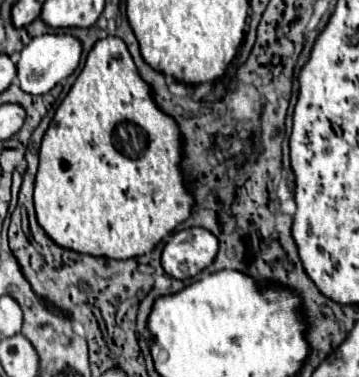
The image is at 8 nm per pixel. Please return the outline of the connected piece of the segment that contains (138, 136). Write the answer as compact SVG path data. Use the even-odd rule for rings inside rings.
M99 39L43 135L33 193L37 221L47 237L63 249L111 259L145 255L191 213L193 199L181 181L179 155L179 127L155 105L151 89L139 77L123 39Z

